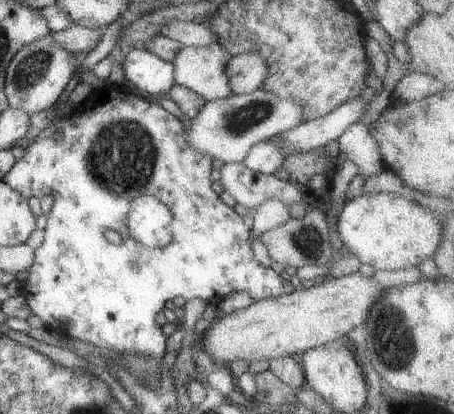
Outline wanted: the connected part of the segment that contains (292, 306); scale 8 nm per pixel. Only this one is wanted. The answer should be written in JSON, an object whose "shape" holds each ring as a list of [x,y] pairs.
{"shape":[[[355,271],[349,276],[339,278],[324,277],[309,288],[293,289],[289,294],[253,301],[245,309],[235,310],[225,316],[218,315],[214,319],[200,336],[203,351],[215,365],[228,365],[236,359],[245,361],[247,364],[260,359],[270,362],[273,358],[290,357],[293,354],[307,352],[313,346],[321,346],[336,338],[352,335],[353,331],[365,322],[371,302],[375,302],[375,298],[383,294],[382,288],[383,286],[373,277],[363,276],[359,271]]]}

